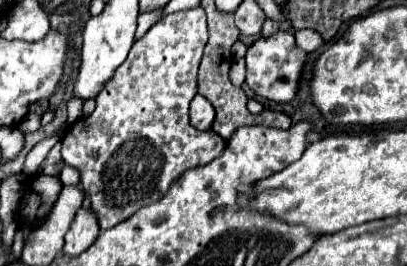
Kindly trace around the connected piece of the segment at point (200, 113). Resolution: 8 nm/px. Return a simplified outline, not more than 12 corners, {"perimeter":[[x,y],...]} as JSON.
{"perimeter":[[197,94],[191,100],[191,124],[209,130],[215,110],[207,98]]}

